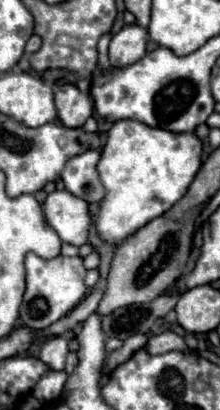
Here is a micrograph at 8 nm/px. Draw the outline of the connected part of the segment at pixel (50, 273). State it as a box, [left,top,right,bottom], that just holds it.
[20,252,88,330]

